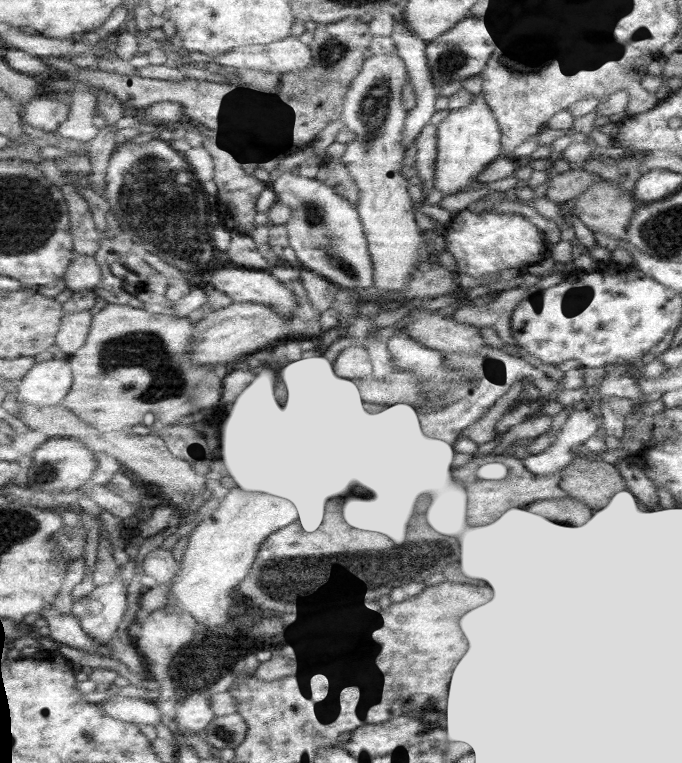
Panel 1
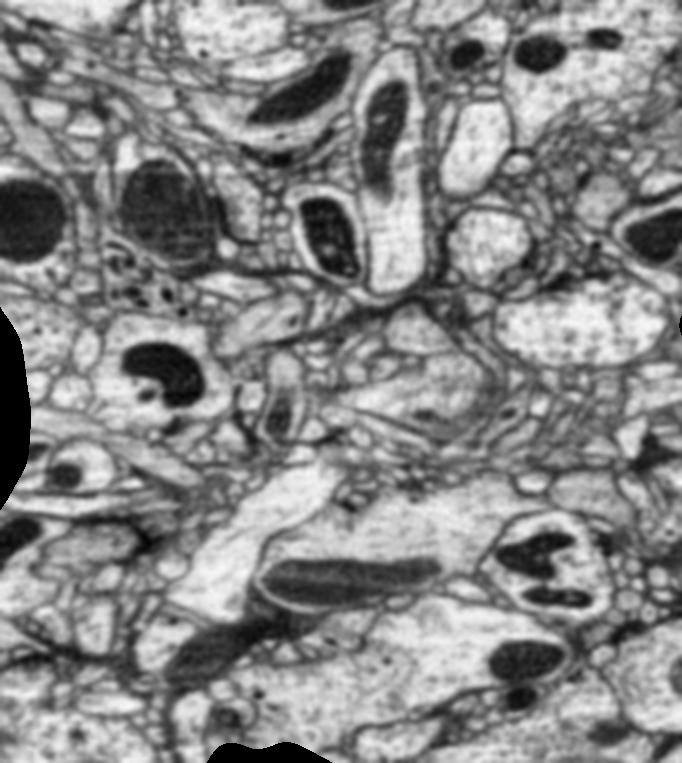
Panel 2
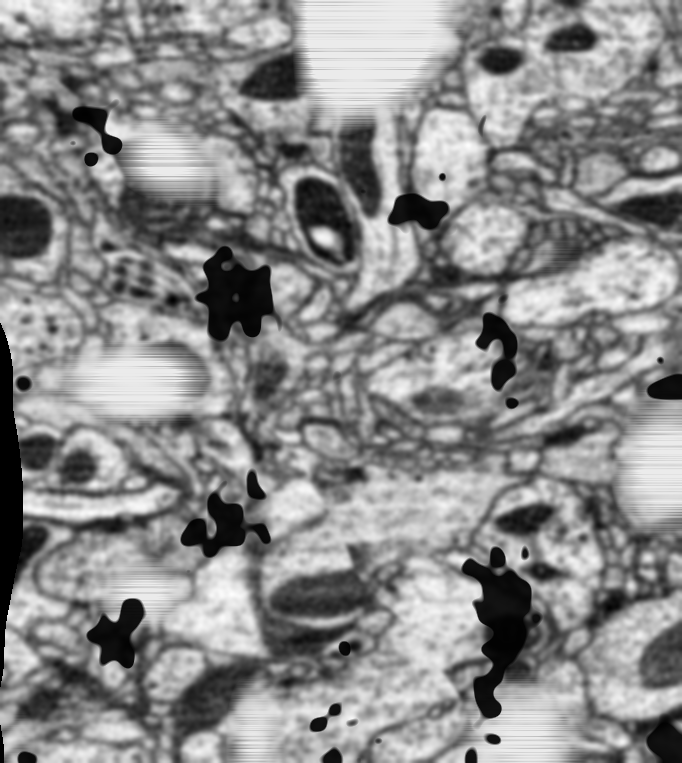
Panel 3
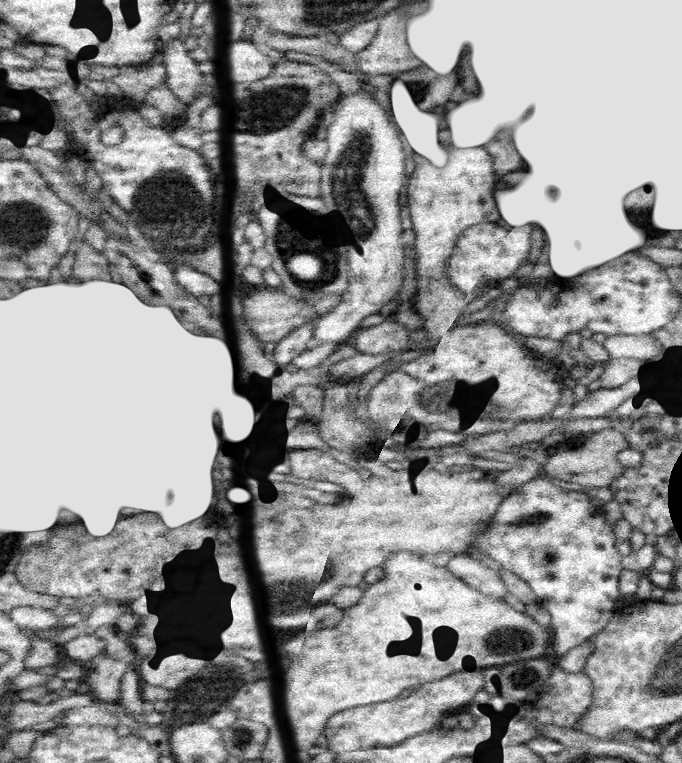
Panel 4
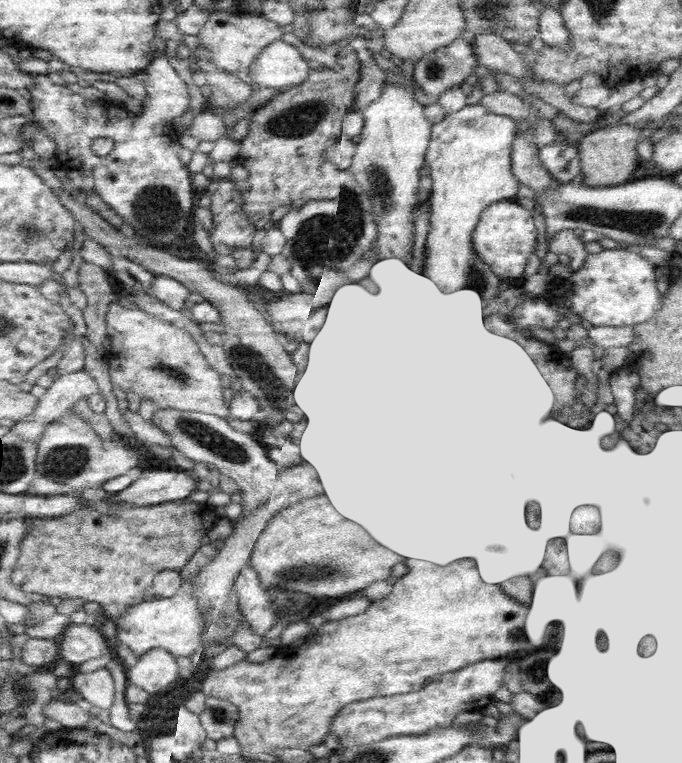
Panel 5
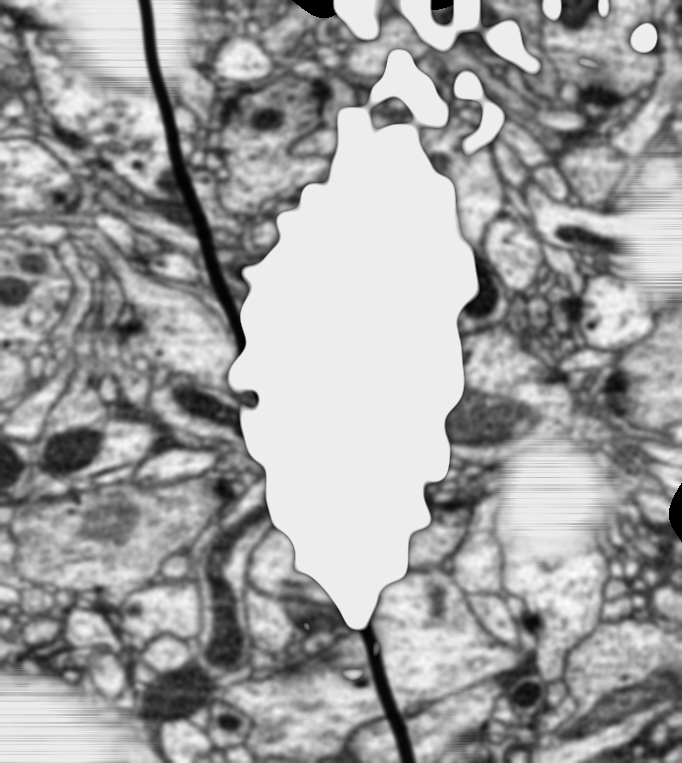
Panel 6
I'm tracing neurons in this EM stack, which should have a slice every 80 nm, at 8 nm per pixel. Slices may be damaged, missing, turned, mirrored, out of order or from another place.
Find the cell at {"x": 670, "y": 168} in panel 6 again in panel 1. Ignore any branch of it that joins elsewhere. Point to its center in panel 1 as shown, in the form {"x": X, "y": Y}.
{"x": 655, "y": 185}

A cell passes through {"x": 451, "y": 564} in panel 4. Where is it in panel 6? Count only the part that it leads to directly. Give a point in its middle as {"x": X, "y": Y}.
{"x": 492, "y": 612}

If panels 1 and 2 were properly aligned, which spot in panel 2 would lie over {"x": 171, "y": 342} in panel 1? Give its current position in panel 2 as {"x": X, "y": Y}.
{"x": 183, "y": 348}

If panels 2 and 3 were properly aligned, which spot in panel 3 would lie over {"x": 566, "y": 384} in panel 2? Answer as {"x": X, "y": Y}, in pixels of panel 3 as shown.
{"x": 574, "y": 344}

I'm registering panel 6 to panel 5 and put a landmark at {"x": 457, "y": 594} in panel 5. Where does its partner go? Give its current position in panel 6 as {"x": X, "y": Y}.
{"x": 436, "y": 624}

